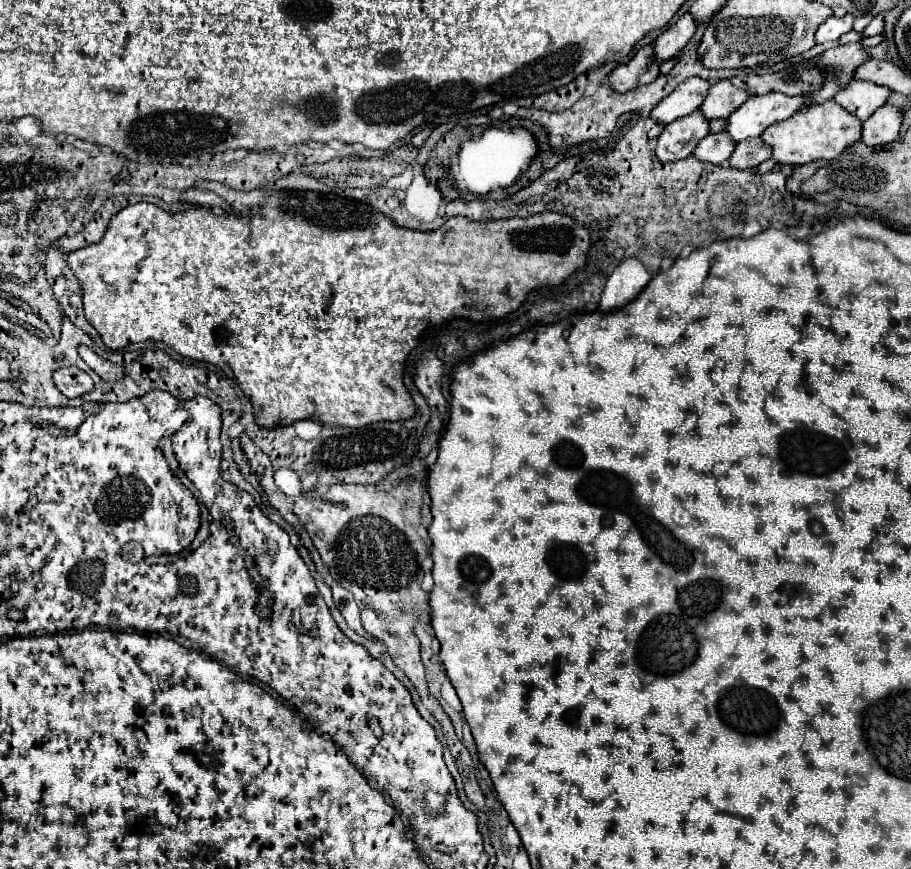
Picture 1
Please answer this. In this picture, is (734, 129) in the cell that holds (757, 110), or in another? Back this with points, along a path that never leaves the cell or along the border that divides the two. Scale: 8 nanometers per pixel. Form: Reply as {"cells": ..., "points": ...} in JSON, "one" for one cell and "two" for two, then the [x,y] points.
{"cells":"one","points":[[746,119]]}

